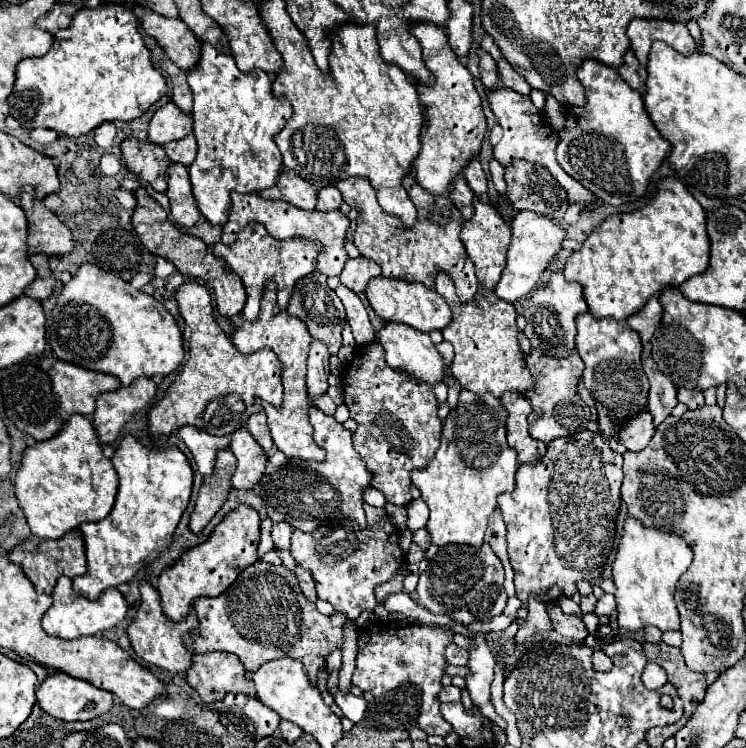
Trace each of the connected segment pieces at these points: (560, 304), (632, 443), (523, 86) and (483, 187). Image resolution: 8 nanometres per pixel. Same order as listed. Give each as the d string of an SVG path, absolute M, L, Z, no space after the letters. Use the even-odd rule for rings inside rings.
M561 272L551 274L549 282L541 284L535 292L529 294L529 300L525 304L525 336L531 340L533 348L539 348L541 352L547 352L547 356L567 358L575 350L575 318L579 314L587 312L587 304L583 300L583 290L575 282L567 282Z
M645 410L641 416L627 420L627 424L619 430L619 440L627 446L629 452L639 452L641 448L647 446L647 442L651 440L653 434L655 434L653 418Z
M499 60L497 68L499 68L499 76L501 76L503 86L507 86L507 88L519 92L519 94L529 94L531 92L531 86L523 80L523 76L519 72L515 72L511 68L511 64L507 64L507 60Z
M473 158L471 164L463 170L463 176L465 176L465 180L467 180L469 186L471 186L471 190L473 190L477 196L481 196L481 194L487 192L487 176L485 176L485 172L483 172L479 160Z

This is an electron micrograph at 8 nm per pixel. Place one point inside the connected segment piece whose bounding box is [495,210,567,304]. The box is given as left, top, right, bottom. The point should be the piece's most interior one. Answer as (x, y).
(536, 240)

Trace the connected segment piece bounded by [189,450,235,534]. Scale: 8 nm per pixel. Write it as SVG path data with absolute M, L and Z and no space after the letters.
M223 450L217 454L213 476L205 478L199 498L195 502L195 510L189 522L189 528L193 534L201 534L201 530L211 522L211 518L225 504L231 492L231 472L235 472L235 456L231 450Z

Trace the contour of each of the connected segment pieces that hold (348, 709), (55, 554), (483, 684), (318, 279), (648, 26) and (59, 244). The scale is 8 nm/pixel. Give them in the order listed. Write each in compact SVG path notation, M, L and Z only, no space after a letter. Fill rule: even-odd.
M337 694L335 696L335 704L341 708L343 716L349 718L351 722L361 722L365 712L367 712L367 700L361 696L353 696L353 694Z
M73 530L69 534L65 534L63 538L59 540L41 540L41 538L35 538L31 536L25 544L21 546L15 546L9 554L9 560L23 566L25 570L25 576L31 580L31 584L35 586L35 590L41 594L41 592L47 592L51 594L53 592L53 586L57 582L59 576L67 576L67 578L77 578L77 576L83 576L87 572L87 558L85 558L85 542L83 542L83 534L81 530Z
M475 636L475 642L477 642L475 650L469 652L467 668L471 670L471 674L467 676L467 690L471 694L473 704L479 708L479 712L505 730L505 721L495 712L495 708L491 704L491 692L489 692L489 686L491 686L491 680L495 674L493 654L481 636Z
M313 272L309 276L305 276L303 280L299 280L293 288L293 296L289 302L287 312L291 316L297 316L299 320L303 320L311 332L311 336L315 340L321 340L331 354L337 354L341 348L341 330L345 326L345 310L341 300L337 298L337 294L329 288L327 278L319 272Z
M635 18L631 20L627 28L627 36L631 40L631 50L635 52L637 60L647 66L649 50L655 40L661 40L675 48L681 54L693 54L695 52L695 40L691 38L685 24L669 22L669 20L643 20Z
M25 188L21 192L21 208L25 210L29 222L29 254L43 252L49 256L63 256L75 250L71 228L67 228L67 224L63 224L43 206L41 200L35 198L33 188Z

